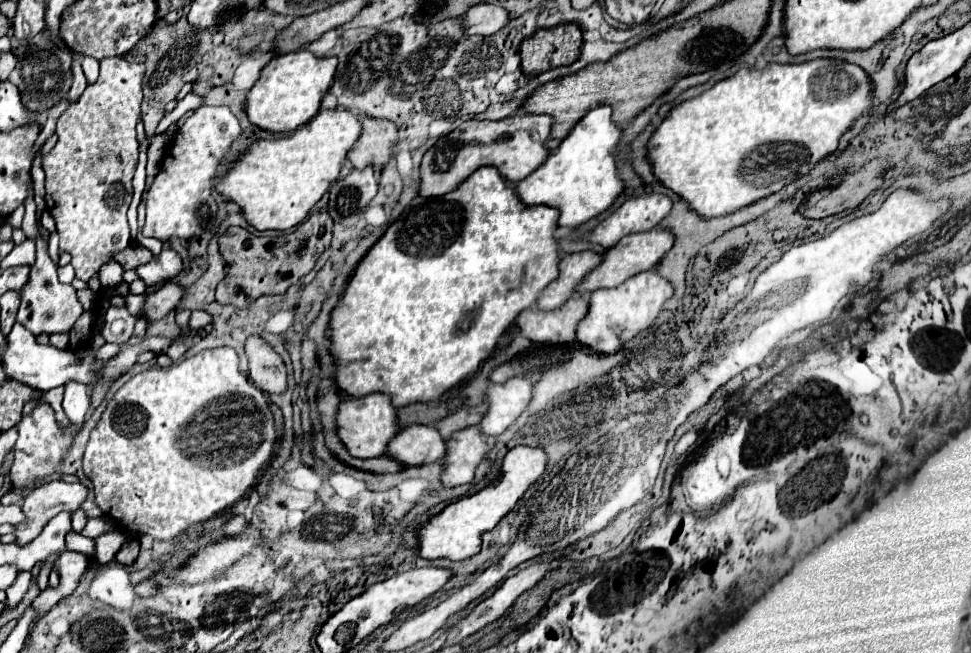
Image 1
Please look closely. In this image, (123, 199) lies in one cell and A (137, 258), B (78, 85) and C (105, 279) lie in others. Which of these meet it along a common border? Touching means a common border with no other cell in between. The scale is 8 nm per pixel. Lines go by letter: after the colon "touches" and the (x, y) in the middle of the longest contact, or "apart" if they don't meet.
A: touches (122, 250)
B: touches (81, 94)
C: touches (104, 264)

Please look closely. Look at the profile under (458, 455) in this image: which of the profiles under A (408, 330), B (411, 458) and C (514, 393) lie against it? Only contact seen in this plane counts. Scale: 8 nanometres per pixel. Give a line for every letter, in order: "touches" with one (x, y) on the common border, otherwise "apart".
A: apart
B: touches (446, 450)
C: touches (483, 433)

